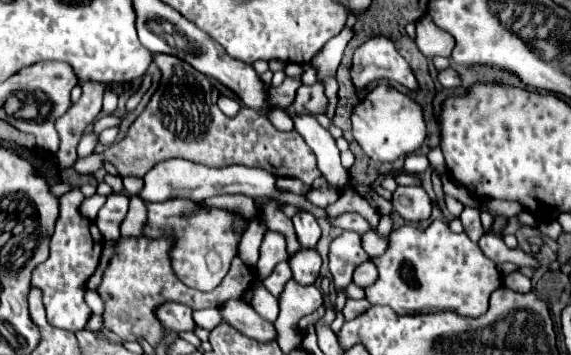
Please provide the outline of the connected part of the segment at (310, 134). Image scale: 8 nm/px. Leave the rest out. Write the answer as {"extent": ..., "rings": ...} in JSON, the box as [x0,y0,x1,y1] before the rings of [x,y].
{"extent":[292,115,348,189],"rings":[[[296,115],[292,119],[296,125],[296,131],[304,137],[304,141],[318,157],[318,169],[322,171],[326,181],[332,187],[344,189],[344,185],[348,183],[348,171],[340,165],[340,151],[336,147],[336,139],[314,117]]]}

